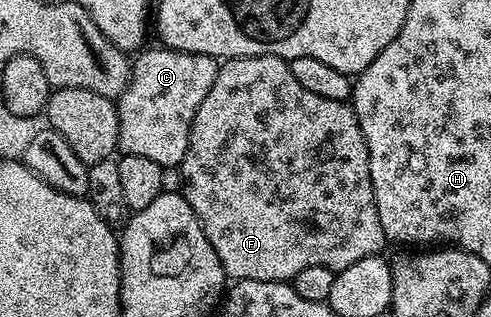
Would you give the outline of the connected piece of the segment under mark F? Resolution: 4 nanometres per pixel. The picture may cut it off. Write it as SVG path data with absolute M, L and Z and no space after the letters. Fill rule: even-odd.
M268 54L267 56L231 58L218 65L215 84L211 84L211 92L203 96L203 104L199 104L199 112L195 112L187 152L183 156L179 169L181 172L180 193L187 200L187 204L191 204L191 212L195 212L211 248L215 248L215 256L219 256L219 264L223 264L226 275L238 282L243 280L289 282L295 276L299 276L303 268L311 268L314 264L331 268L336 272L343 268L351 268L355 260L381 254L384 246L387 246L383 224L379 224L379 208L375 204L375 192L371 184L371 164L367 144L352 105L349 102L327 100L323 96L315 96L315 92L303 88L303 84L299 84L299 80L291 76L288 61L279 56Z

